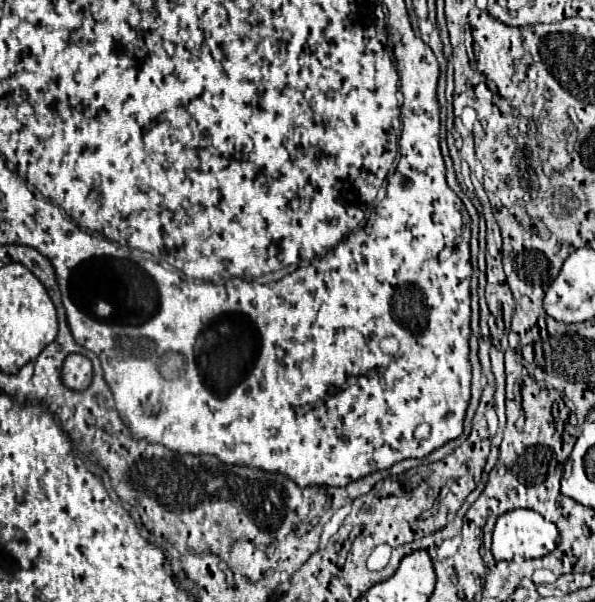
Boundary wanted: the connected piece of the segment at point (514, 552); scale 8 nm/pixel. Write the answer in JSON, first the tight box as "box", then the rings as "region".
{"box":[492,509,558,561],"region":[[[514,509],[500,515],[496,521],[492,535],[492,555],[496,561],[510,561],[514,557],[536,559],[550,553],[556,547],[556,539],[558,539],[558,529],[554,523],[546,521],[540,513],[532,509]]]}

